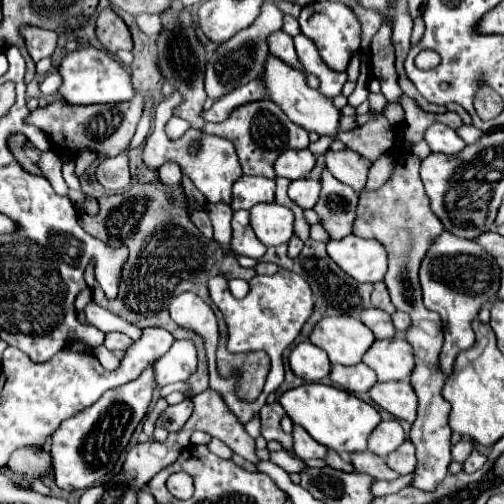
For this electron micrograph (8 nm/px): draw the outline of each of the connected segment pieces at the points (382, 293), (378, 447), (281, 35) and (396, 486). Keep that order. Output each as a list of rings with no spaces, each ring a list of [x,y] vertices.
[[[378,282],[374,284],[374,292],[372,292],[372,306],[388,312],[388,314],[394,314],[396,308],[392,306],[390,302],[390,296],[388,296],[388,290],[386,290],[386,284],[384,282]]]
[[[398,420],[380,422],[380,426],[376,426],[372,436],[368,438],[368,450],[386,458],[392,450],[402,446],[404,440],[406,440],[406,434],[404,434],[404,428],[400,426]]]
[[[278,30],[278,32],[272,32],[268,36],[268,48],[272,54],[276,54],[280,60],[288,62],[290,66],[296,66],[296,70],[302,70],[302,64],[298,62],[298,56],[296,56],[296,50],[294,50],[294,42],[292,42],[292,36],[288,36],[286,32]]]
[[[412,474],[408,476],[400,476],[398,480],[374,480],[372,486],[370,486],[370,492],[372,496],[386,496],[386,494],[394,494],[396,490],[402,490],[404,486],[410,486],[410,480],[412,480]]]

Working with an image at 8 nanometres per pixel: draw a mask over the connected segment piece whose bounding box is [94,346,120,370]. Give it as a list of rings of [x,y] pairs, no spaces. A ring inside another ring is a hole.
[[[98,346],[96,350],[94,350],[94,354],[96,354],[96,358],[100,360],[100,364],[104,366],[104,368],[114,368],[116,364],[120,364],[120,358],[116,356],[116,354],[112,354],[106,346]]]

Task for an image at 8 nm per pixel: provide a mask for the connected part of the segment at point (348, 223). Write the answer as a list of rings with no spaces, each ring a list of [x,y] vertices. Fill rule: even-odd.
[[[328,170],[322,174],[322,194],[314,212],[320,218],[320,224],[328,232],[330,240],[342,240],[352,234],[352,224],[356,218],[358,192],[348,184],[336,180]]]

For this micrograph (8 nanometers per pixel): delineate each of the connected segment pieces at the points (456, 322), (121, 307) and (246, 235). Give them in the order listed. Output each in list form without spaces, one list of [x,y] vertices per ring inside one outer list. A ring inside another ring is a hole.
[[[444,230],[440,236],[434,238],[432,246],[422,258],[418,276],[420,276],[424,306],[428,310],[436,310],[442,318],[444,346],[440,354],[440,364],[444,374],[448,376],[452,372],[458,352],[466,350],[474,342],[474,332],[470,324],[484,306],[484,302],[496,296],[500,288],[500,268],[496,260],[486,250],[482,250],[480,244],[476,244],[474,240],[456,238]]]
[[[162,182],[154,184],[132,184],[130,190],[122,194],[110,194],[110,196],[100,196],[98,198],[98,214],[96,216],[82,216],[82,228],[110,244],[110,246],[128,246],[130,256],[128,262],[122,268],[122,280],[120,280],[120,290],[114,300],[106,298],[102,288],[92,286],[92,298],[96,304],[104,306],[112,314],[132,322],[138,328],[144,326],[164,326],[174,338],[190,338],[196,340],[198,348],[198,368],[188,380],[188,386],[192,394],[200,394],[200,390],[208,388],[208,360],[206,360],[206,350],[204,350],[204,340],[188,330],[178,326],[170,314],[168,314],[168,304],[174,296],[182,292],[194,292],[202,300],[210,300],[208,294],[208,280],[214,276],[224,276],[226,280],[232,278],[244,278],[252,280],[256,276],[254,268],[242,268],[236,262],[234,254],[224,254],[216,242],[204,238],[200,230],[190,222],[188,210],[186,210],[186,198],[184,190],[176,190],[178,200],[168,202],[166,198],[166,186]],[[128,216],[140,216],[140,218],[130,218]],[[218,250],[218,254],[216,254]]]
[[[238,210],[232,216],[232,250],[234,254],[248,256],[254,260],[260,260],[266,252],[266,246],[256,238],[252,226],[250,226],[250,214],[246,210]]]

